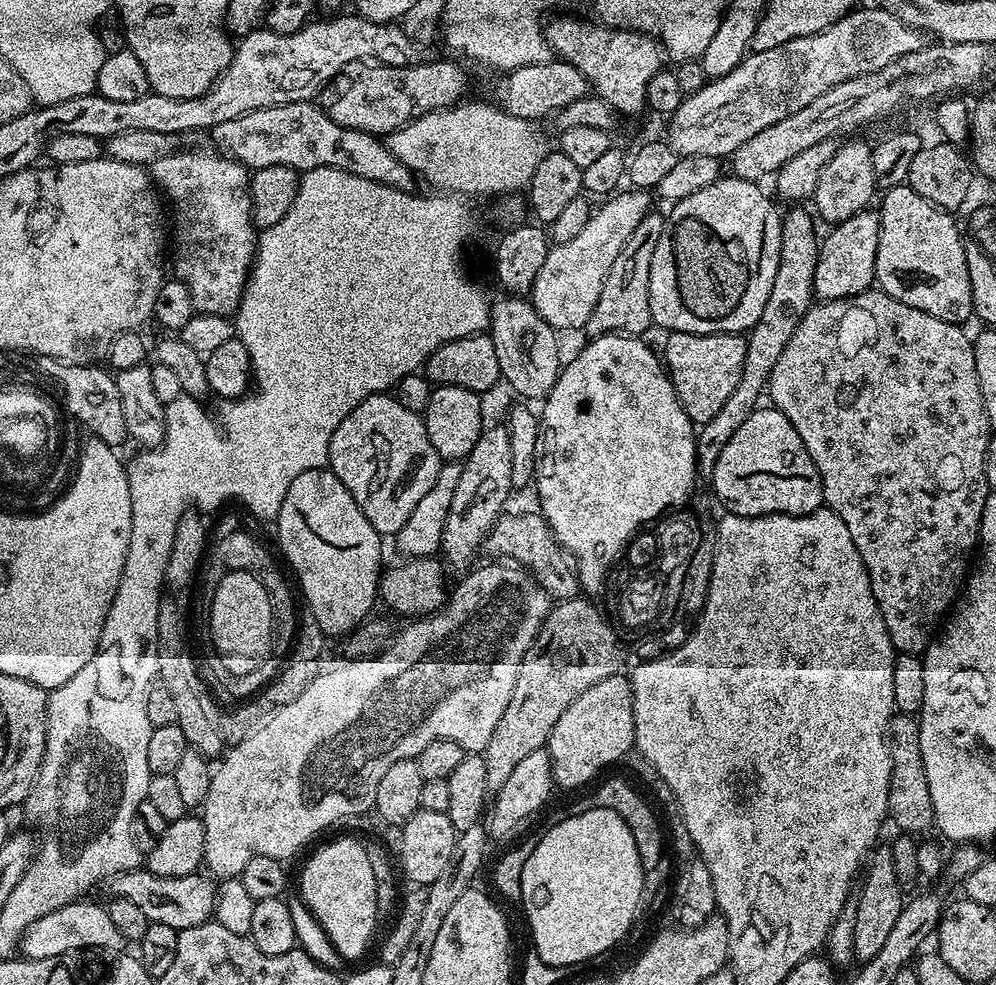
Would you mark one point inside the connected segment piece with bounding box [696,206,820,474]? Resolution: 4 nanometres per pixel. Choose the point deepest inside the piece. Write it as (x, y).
(791, 296)

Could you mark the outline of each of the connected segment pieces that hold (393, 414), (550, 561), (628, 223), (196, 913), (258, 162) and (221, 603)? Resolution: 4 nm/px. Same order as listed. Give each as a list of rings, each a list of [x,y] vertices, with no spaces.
[[[381,394],[366,398],[354,406],[346,418],[342,418],[338,430],[334,430],[330,438],[327,467],[336,475],[338,482],[350,490],[350,498],[354,498],[362,514],[366,514],[366,522],[370,522],[370,526],[374,526],[381,537],[392,538],[398,530],[402,530],[402,525],[410,518],[414,506],[418,506],[426,490],[434,486],[434,478],[438,478],[441,463],[434,446],[430,446],[423,415],[414,410],[406,410],[406,406],[399,404],[395,395]]]
[[[539,511],[524,512],[521,516],[501,515],[496,525],[489,530],[482,545],[483,551],[489,552],[489,557],[499,558],[504,562],[515,562],[532,573],[532,577],[546,590],[550,598],[557,601],[575,600],[581,595],[580,580],[569,553],[565,551],[550,526]]]
[[[644,190],[617,191],[603,201],[601,208],[593,211],[590,222],[570,242],[549,247],[546,262],[542,262],[542,270],[538,270],[538,278],[530,293],[532,309],[551,328],[561,333],[571,328],[583,329],[588,323],[590,314],[598,302],[598,294],[602,294],[602,282],[606,274],[610,274],[610,266],[614,266],[614,258],[618,258],[618,250],[626,246],[626,238],[634,234],[638,222],[646,218],[650,211],[649,193]]]
[[[139,868],[117,875],[111,884],[113,883],[113,895],[133,902],[146,915],[149,923],[170,926],[171,929],[180,931],[209,923],[215,913],[217,885],[211,877],[200,875],[201,873],[195,872],[182,875],[181,878],[162,878],[147,868]]]
[[[303,100],[250,110],[230,122],[214,126],[210,129],[210,136],[221,153],[249,170],[266,166],[290,166],[303,174],[315,168],[333,168],[403,192],[416,192],[418,188],[417,177],[402,161],[396,159],[381,137],[338,126],[338,122],[329,118],[316,102]]]
[[[248,572],[225,574],[214,594],[206,625],[212,631],[213,646],[220,651],[219,659],[234,675],[248,674],[261,667],[268,660],[268,652],[273,651],[272,607],[268,591],[258,577]]]

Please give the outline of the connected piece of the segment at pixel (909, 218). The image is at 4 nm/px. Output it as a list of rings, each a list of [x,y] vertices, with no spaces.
[[[907,182],[887,189],[879,200],[880,233],[875,279],[879,291],[898,302],[906,302],[906,306],[914,306],[914,310],[934,314],[934,318],[942,318],[942,322],[967,325],[967,320],[973,319],[970,274],[966,271],[965,241],[960,240],[960,232],[952,221],[953,213],[926,202],[926,198],[922,198],[922,194],[915,192]]]

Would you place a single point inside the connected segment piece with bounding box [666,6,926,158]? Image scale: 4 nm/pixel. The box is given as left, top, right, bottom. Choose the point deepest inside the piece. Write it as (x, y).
(767, 86)

